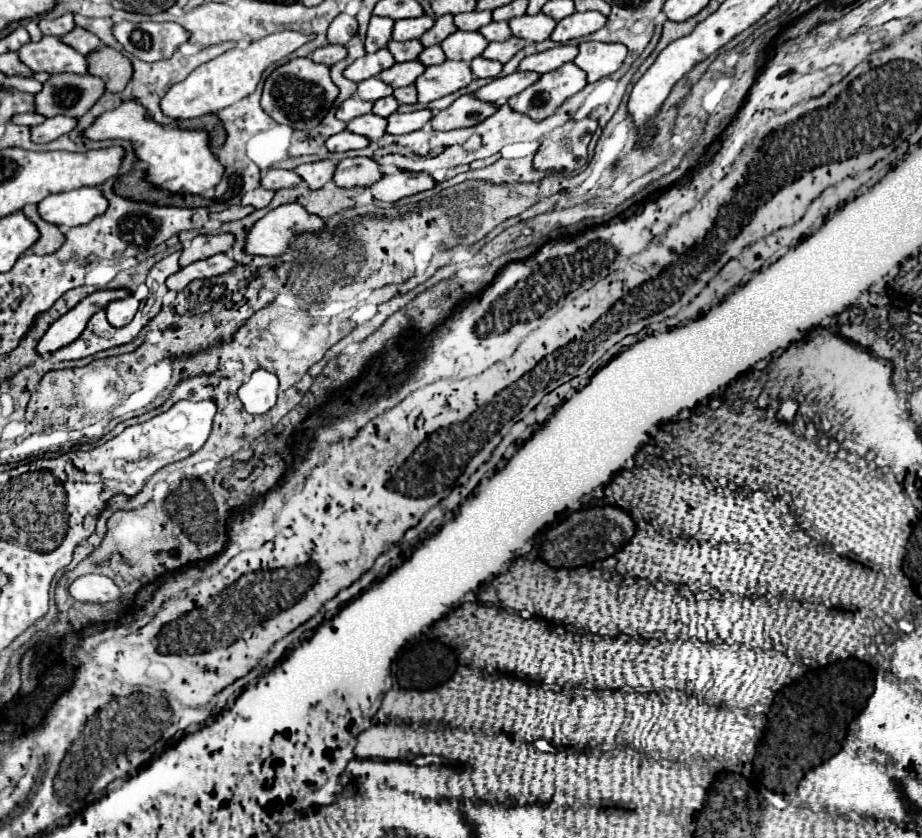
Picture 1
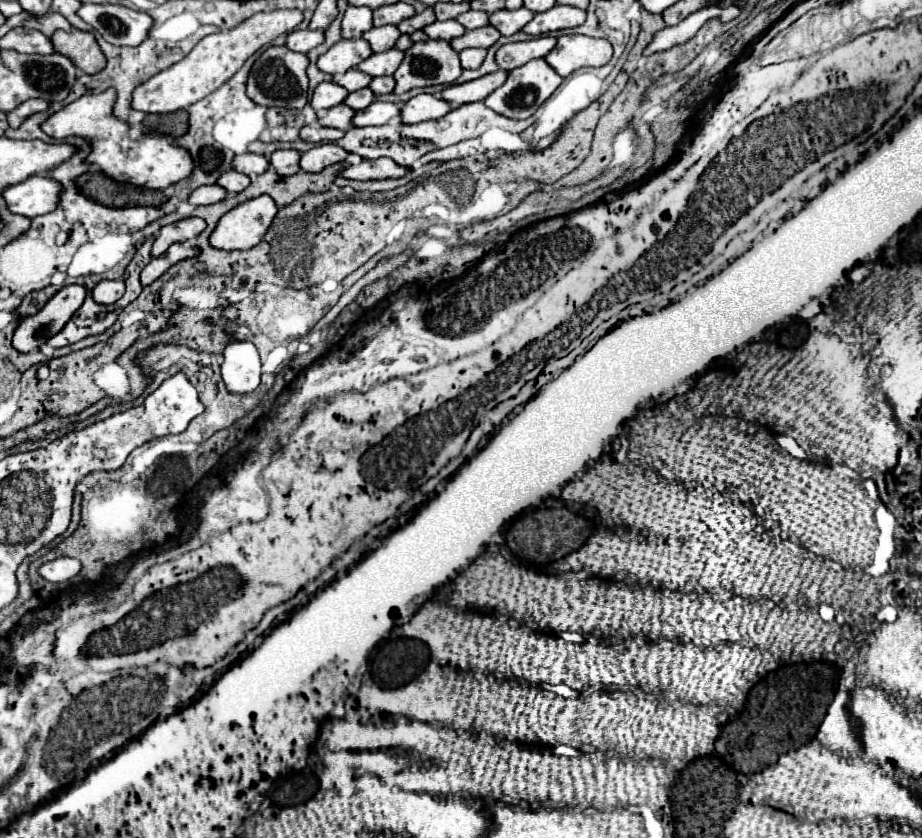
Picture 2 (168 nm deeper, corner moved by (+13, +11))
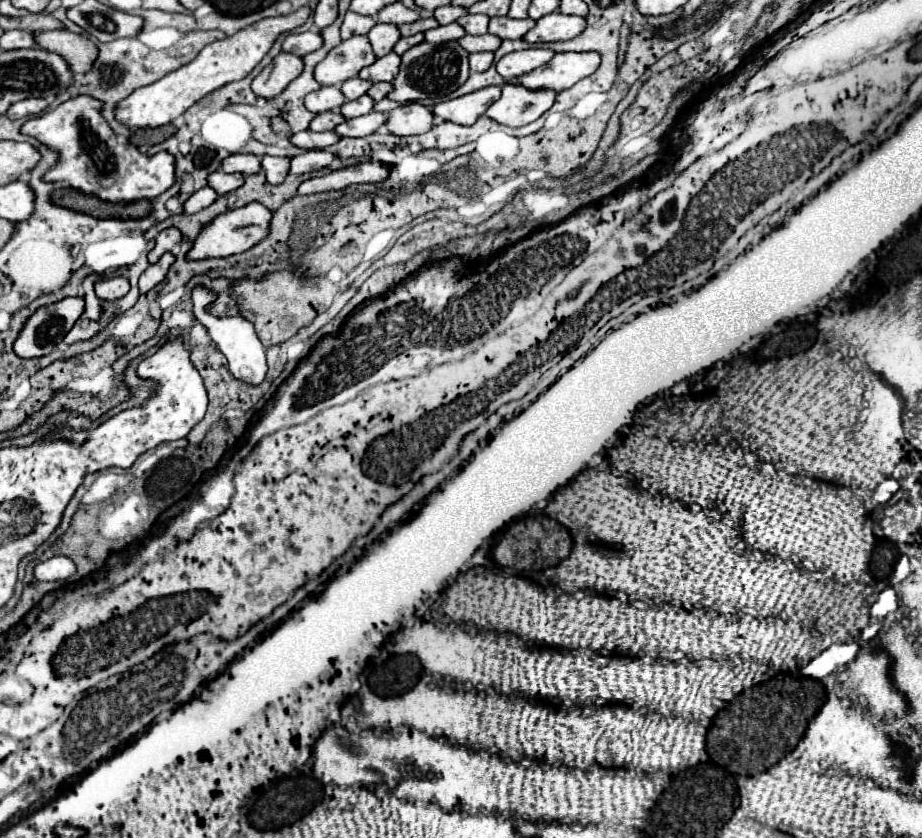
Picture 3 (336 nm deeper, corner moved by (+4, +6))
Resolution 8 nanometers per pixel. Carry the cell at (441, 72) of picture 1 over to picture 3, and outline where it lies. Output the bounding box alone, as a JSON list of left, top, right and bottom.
[387,40,469,106]

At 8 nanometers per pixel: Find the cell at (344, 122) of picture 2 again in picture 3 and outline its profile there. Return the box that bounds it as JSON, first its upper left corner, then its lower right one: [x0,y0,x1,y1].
[309,110,347,132]

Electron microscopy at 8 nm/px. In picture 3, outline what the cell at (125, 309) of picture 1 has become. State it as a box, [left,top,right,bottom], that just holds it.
[95,276,129,302]

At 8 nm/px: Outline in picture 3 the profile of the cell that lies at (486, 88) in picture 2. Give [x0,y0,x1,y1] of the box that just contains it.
[433,86,501,124]

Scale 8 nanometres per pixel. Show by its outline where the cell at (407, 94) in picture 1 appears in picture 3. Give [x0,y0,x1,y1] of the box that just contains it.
[367,82,393,102]

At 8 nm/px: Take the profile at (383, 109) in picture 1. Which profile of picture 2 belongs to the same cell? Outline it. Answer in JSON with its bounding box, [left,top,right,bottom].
[344,89,374,111]

